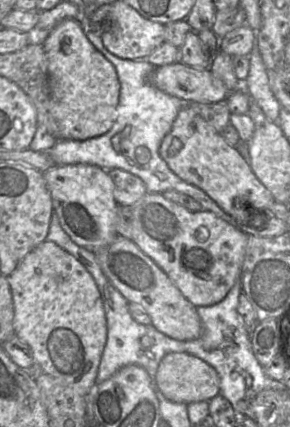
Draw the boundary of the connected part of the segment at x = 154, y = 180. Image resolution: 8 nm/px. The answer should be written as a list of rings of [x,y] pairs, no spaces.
[[[87,18],[88,30],[85,32],[89,41],[115,67],[120,82],[120,95],[117,116],[112,127],[103,135],[86,140],[58,140],[48,151],[56,164],[85,163],[96,165],[105,170],[119,168],[138,176],[151,193],[163,193],[176,190],[196,200],[204,210],[213,212],[219,218],[229,222],[235,221],[210,196],[197,186],[178,177],[162,159],[159,147],[164,136],[181,110],[187,104],[178,97],[164,93],[150,83],[150,76],[156,66],[146,59],[122,59],[112,54],[103,44],[101,32],[91,25]]]

